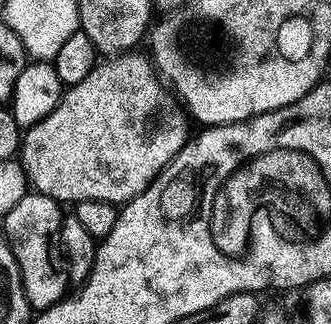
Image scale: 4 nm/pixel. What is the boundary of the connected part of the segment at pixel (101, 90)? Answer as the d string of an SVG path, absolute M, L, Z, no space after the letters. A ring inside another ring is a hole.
M130 50L122 54L112 55L102 62L96 63L95 69L90 72L81 82L70 85L64 91L63 97L59 99L58 106L55 107L41 122L37 122L32 128L26 129L21 136L21 163L27 174L30 187L40 196L48 196L60 202L74 202L77 200L100 200L109 202L116 206L122 206L127 201L132 200L137 194L154 182L167 168L167 163L187 145L189 131L187 132L187 120L189 112L181 103L178 95L161 79L154 63L146 55L138 56L138 51Z

